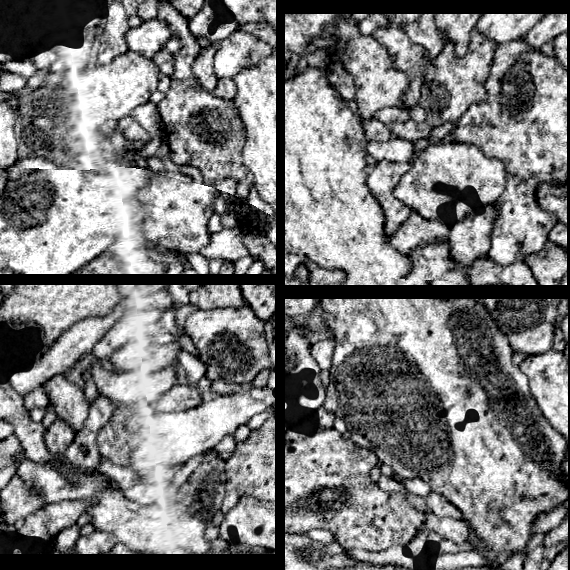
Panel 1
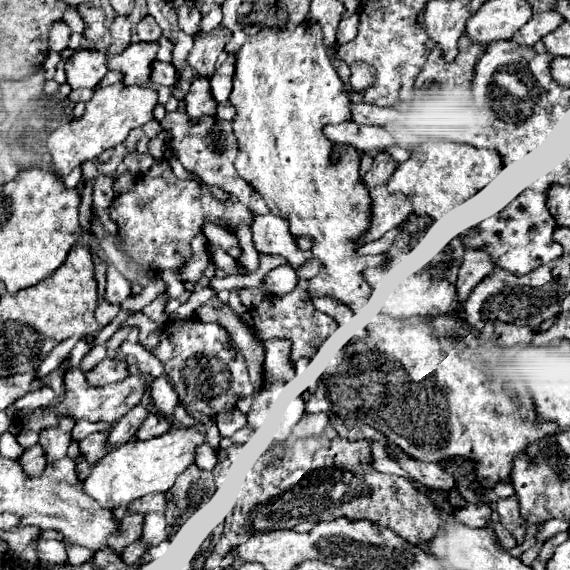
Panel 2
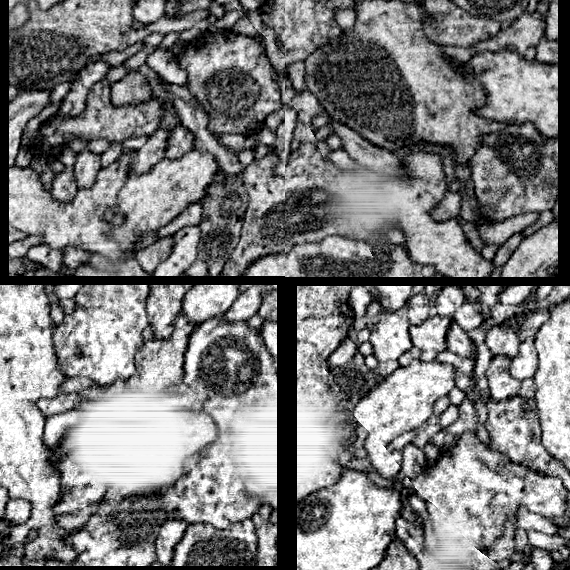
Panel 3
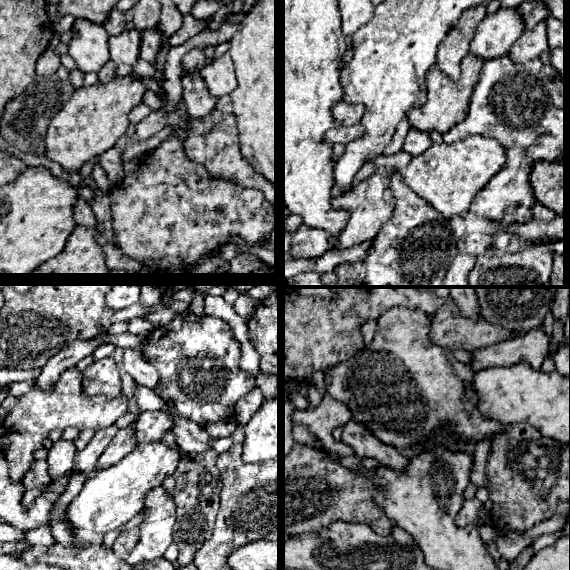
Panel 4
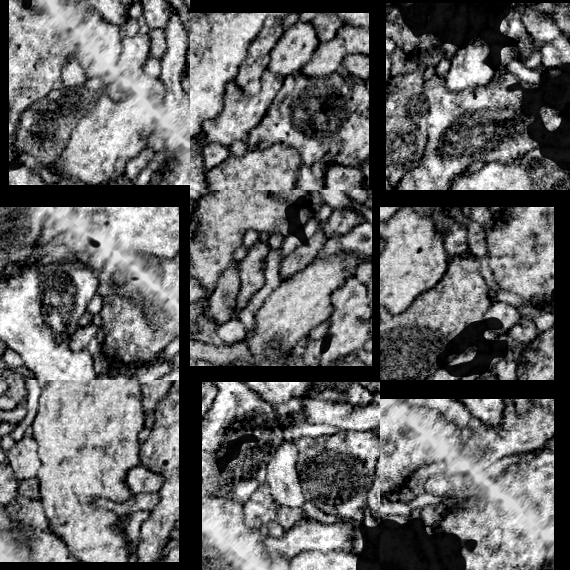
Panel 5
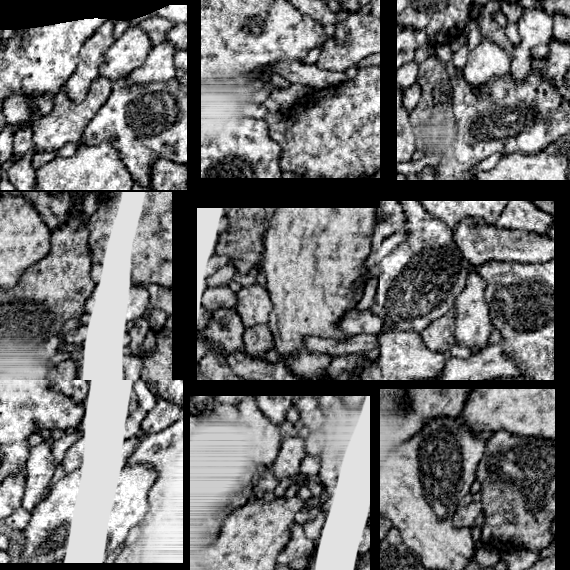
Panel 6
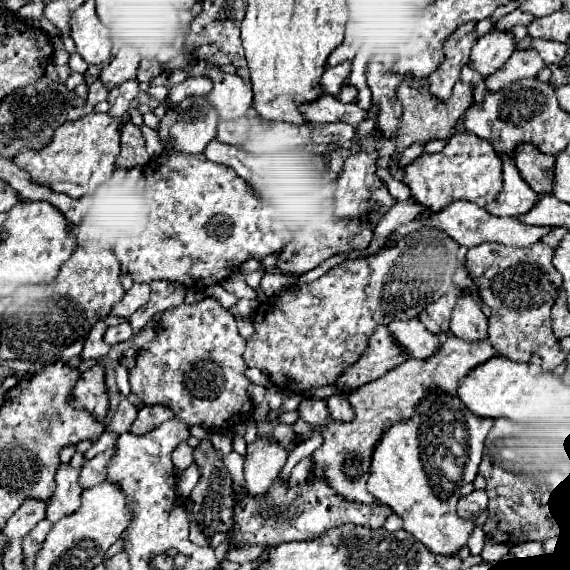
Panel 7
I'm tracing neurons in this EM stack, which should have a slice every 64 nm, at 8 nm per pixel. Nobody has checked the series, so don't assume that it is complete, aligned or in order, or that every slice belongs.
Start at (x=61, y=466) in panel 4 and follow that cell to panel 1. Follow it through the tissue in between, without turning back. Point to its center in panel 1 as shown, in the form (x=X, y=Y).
(x=69, y=401)

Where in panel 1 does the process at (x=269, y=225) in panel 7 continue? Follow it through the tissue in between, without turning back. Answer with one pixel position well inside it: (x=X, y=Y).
(x=180, y=207)

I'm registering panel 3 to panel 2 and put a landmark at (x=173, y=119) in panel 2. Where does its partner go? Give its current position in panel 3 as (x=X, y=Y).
(x=480, y=395)

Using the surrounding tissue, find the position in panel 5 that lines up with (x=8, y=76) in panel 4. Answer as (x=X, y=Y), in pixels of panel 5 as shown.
(x=32, y=88)

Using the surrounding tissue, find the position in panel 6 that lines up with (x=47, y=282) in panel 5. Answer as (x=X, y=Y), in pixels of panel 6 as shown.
(x=431, y=463)

